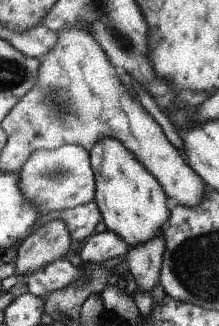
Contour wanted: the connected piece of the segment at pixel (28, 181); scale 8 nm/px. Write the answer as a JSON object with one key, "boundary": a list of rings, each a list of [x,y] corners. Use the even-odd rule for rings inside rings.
{"boundary":[[[68,144],[56,149],[33,151],[23,168],[17,172],[22,196],[31,205],[42,206],[44,214],[86,205],[93,200],[96,184],[90,152],[81,145]]]}

